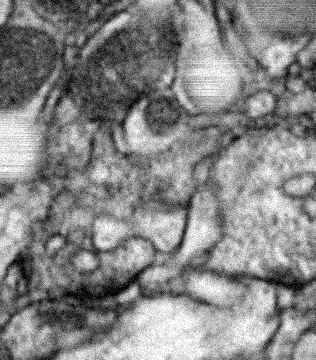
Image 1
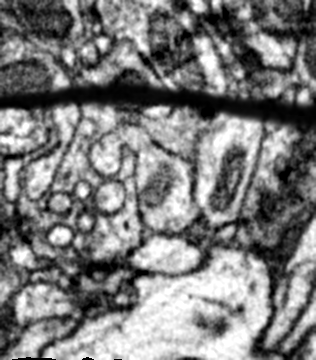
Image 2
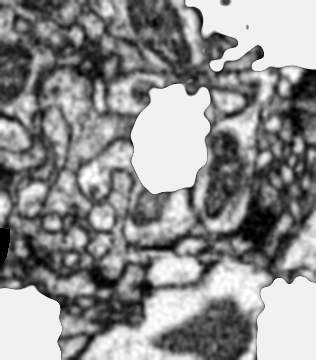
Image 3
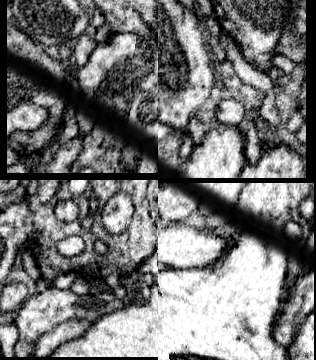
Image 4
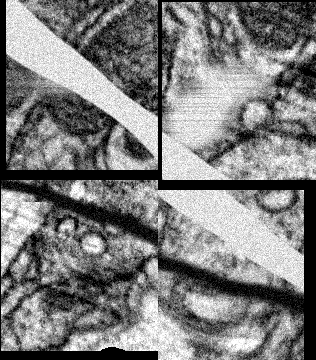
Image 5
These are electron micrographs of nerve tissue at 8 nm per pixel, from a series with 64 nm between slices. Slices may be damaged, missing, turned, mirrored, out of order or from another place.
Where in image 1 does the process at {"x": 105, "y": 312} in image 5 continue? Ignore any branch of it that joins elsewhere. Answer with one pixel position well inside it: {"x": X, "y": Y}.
{"x": 68, "y": 340}

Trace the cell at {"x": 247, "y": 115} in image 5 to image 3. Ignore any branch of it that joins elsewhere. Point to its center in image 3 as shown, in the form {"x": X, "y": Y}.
{"x": 228, "y": 102}

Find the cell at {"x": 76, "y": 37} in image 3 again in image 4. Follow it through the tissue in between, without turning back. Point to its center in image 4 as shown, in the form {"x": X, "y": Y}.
{"x": 85, "y": 46}

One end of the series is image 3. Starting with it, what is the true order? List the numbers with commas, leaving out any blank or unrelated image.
3, 2, 4, 1, 5

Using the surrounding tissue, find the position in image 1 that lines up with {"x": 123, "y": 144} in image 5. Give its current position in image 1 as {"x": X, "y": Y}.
{"x": 141, "y": 126}

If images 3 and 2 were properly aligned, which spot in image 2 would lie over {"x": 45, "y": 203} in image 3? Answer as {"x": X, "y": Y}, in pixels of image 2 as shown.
{"x": 55, "y": 185}

